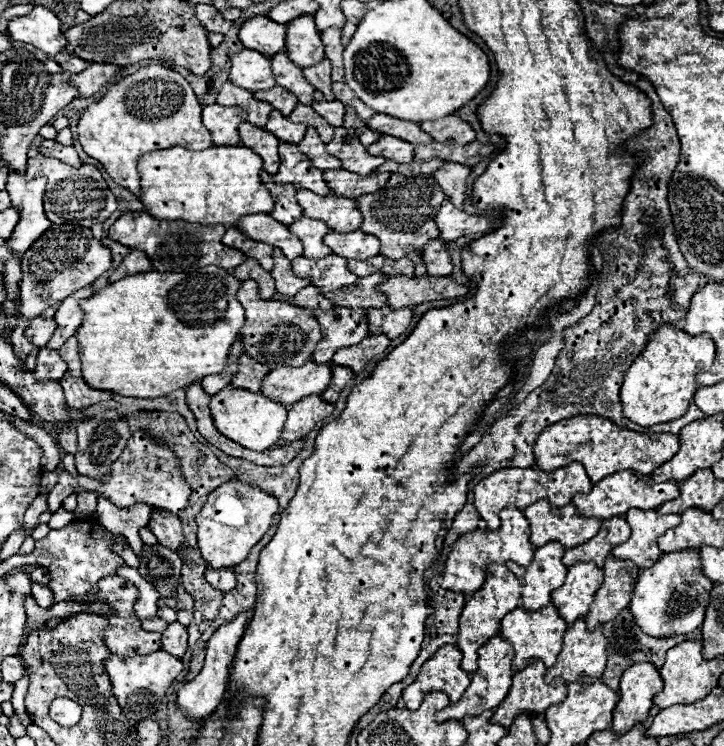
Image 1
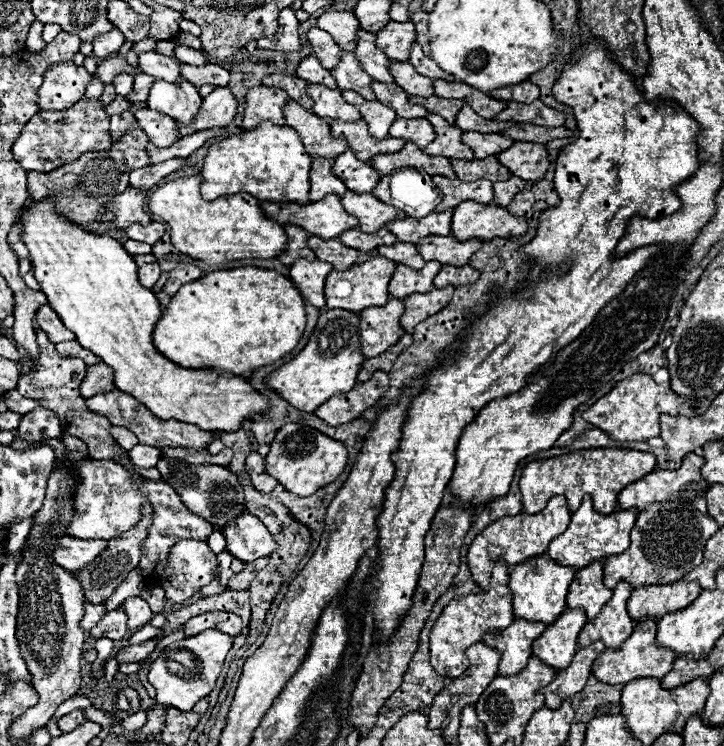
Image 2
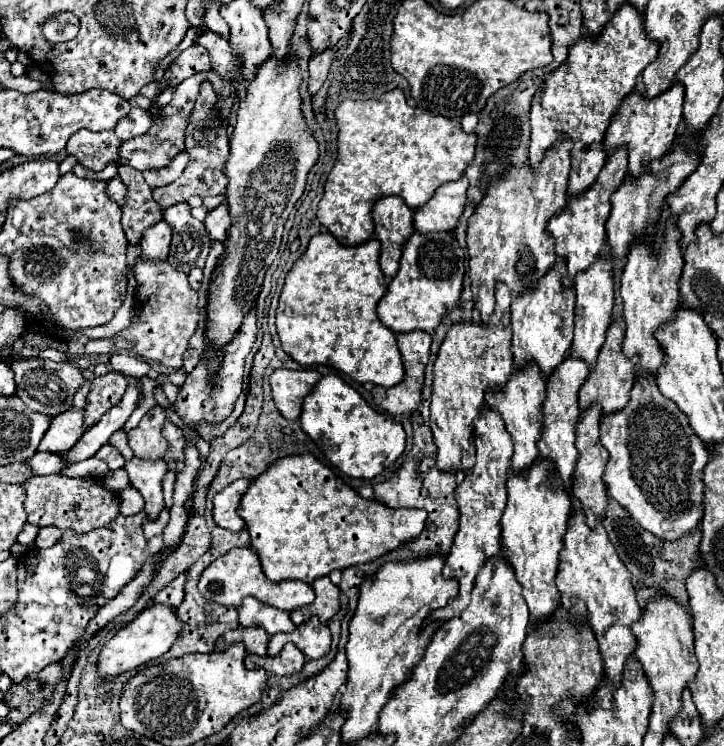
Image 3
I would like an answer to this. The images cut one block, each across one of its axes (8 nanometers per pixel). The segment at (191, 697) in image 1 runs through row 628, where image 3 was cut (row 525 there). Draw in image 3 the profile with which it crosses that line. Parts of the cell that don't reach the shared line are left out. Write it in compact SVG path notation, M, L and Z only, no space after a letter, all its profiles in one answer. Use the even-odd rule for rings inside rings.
M236 480L214 496L214 510L212 510L214 524L230 532L240 532L244 528L244 520L238 516L236 508L248 486L250 486L248 480Z

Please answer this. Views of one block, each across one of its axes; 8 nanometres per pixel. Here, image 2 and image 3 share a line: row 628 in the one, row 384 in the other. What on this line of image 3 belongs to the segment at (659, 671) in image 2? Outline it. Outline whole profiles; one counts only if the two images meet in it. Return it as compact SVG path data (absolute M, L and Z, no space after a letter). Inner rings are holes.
M640 372L630 402L620 412L602 414L600 440L610 454L604 468L608 494L628 508L640 526L662 540L676 540L696 528L702 520L700 472L708 462L708 450L692 432L684 412L660 394L654 374Z

